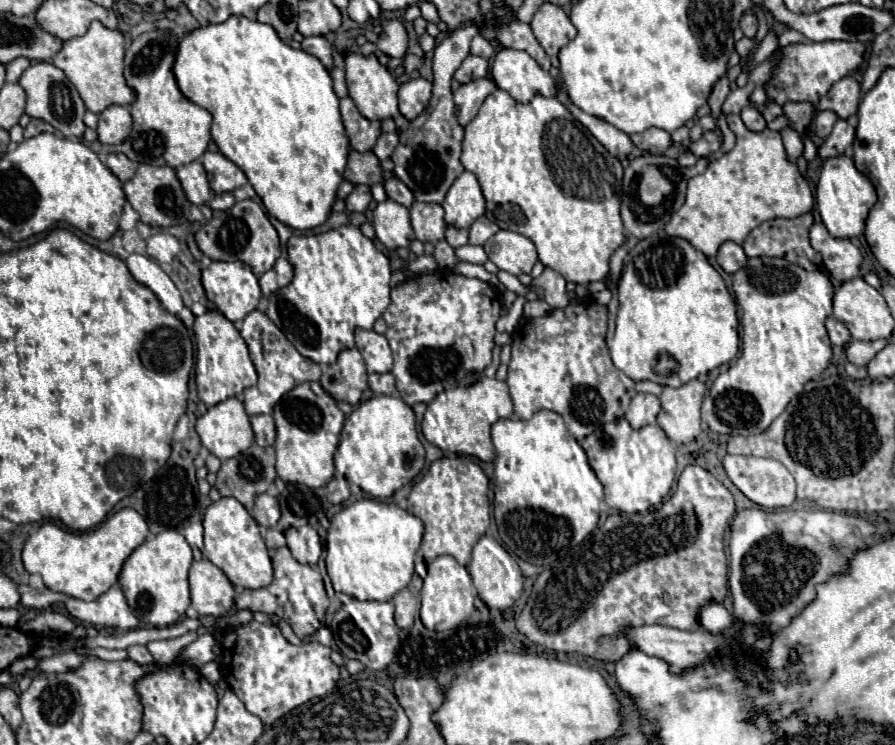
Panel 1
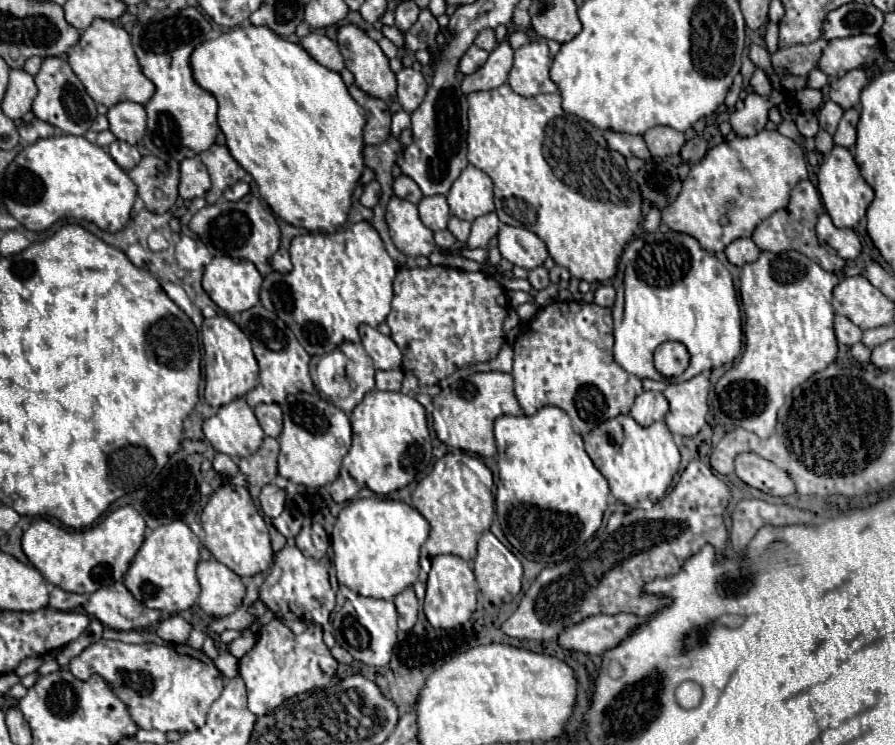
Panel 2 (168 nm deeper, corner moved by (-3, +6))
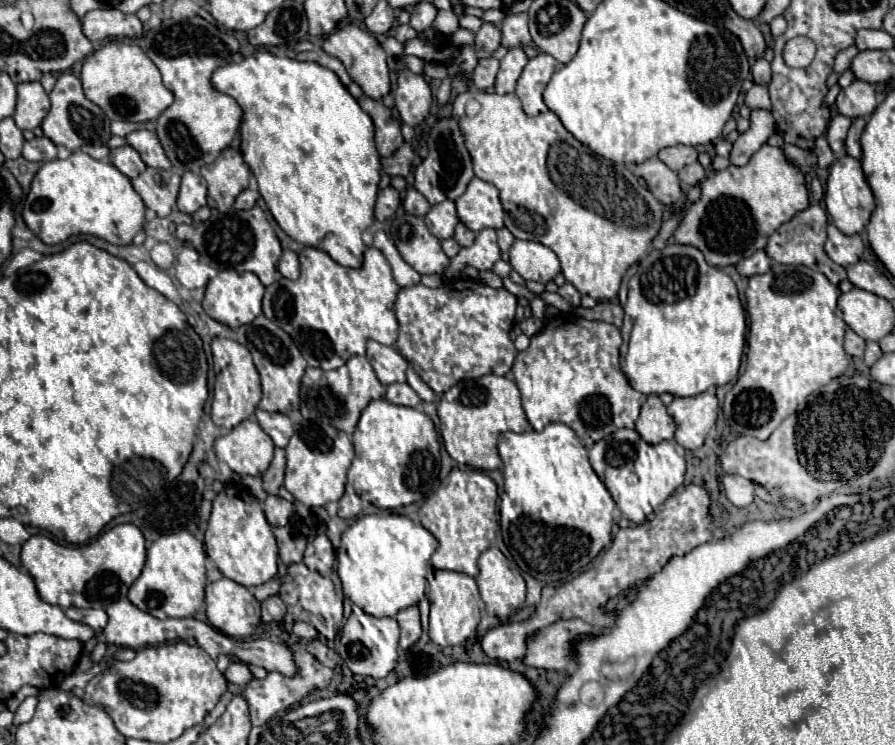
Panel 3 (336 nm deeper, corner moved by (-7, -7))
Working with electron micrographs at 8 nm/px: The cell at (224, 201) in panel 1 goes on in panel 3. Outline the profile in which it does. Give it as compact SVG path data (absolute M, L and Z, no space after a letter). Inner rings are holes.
M245 189L237 199L235 199L235 209L251 209L257 201L259 193L257 191L251 191L251 189Z

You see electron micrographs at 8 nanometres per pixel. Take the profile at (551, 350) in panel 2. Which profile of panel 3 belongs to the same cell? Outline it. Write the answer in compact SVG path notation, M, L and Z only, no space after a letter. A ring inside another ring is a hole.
M563 313L555 319L549 319L543 331L531 337L531 345L527 347L527 351L517 353L511 369L515 383L521 391L521 403L531 427L535 431L541 431L547 423L553 421L565 423L577 433L577 437L585 443L585 447L591 447L599 439L623 427L633 427L647 397L635 391L629 385L627 377L623 375L619 367L619 347L621 347L621 333L611 323L587 321L575 313Z

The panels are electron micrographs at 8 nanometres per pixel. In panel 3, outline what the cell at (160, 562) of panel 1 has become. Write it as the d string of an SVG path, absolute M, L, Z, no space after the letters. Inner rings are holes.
M179 531L159 537L147 549L147 561L139 579L129 587L129 601L141 611L165 619L165 617L193 617L203 603L205 577L205 549L199 539L189 531Z

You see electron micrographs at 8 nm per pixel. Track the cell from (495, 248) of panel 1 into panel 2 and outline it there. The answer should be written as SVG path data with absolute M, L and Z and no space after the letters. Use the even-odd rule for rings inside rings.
M501 226L497 238L499 238L501 256L525 270L533 270L541 266L549 256L545 242L527 228Z

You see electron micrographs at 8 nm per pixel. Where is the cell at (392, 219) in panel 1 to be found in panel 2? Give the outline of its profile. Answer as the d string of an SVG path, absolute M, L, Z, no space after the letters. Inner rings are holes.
M391 196L385 212L385 222L389 226L393 244L405 256L409 258L429 256L431 252L437 250L433 232L419 220L415 204Z

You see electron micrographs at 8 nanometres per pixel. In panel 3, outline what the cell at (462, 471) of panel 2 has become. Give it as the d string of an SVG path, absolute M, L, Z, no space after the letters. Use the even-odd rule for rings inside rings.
M453 469L449 477L439 485L439 489L421 505L419 519L421 525L439 541L439 547L431 557L431 566L475 577L479 573L477 559L487 547L493 545L499 529L497 485L485 471Z

